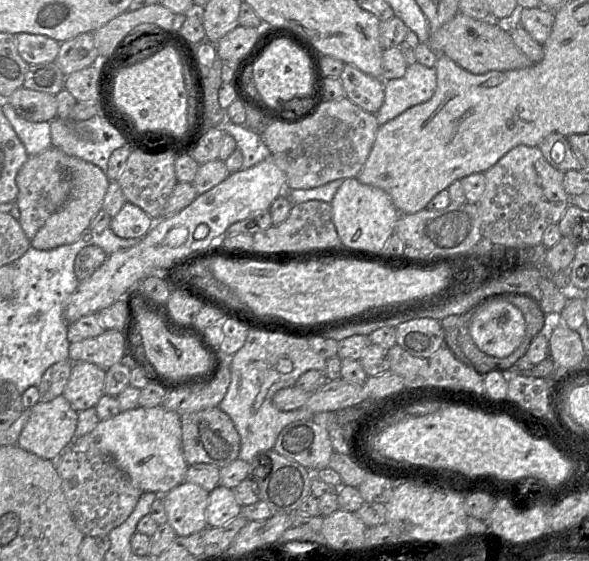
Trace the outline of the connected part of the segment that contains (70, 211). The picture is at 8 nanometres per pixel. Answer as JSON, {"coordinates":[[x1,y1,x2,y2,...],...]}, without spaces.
{"coordinates":[[69,156,70,192,65,203,53,213,31,240,37,250,51,250,75,243,89,228,93,218,102,210,105,194,109,186,106,174,97,166,77,157]]}

